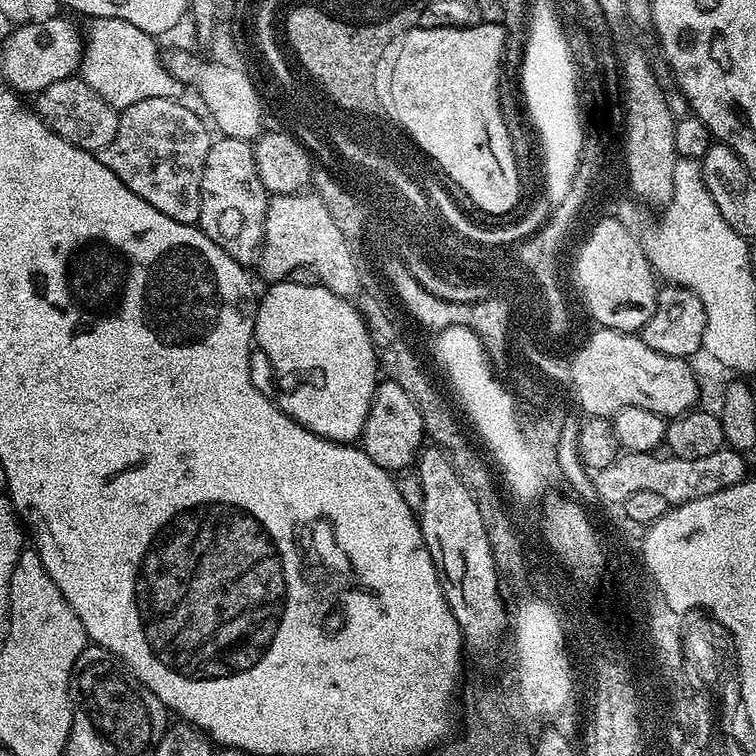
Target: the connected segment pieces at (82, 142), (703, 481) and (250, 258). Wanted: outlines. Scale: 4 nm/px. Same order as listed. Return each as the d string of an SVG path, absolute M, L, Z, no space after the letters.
M79 75L71 76L65 80L54 82L46 86L46 90L35 93L34 111L66 142L78 146L82 150L99 154L105 146L114 138L118 130L118 112L108 105Z
M727 446L719 448L706 458L678 458L673 456L667 462L658 462L650 452L621 451L606 470L595 473L594 479L599 499L605 504L623 505L630 494L637 490L651 490L662 494L670 506L685 504L694 498L702 498L706 494L714 494L723 488L742 482L749 475L750 469L744 461L745 457L735 448Z
M221 135L213 139L206 154L206 166L202 170L202 210L198 227L230 258L240 264L252 266L257 263L260 245L264 243L264 223L270 194L258 178L258 166L252 146L238 142L238 138Z

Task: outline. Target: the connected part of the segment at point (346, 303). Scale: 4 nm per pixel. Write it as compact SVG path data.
M285 278L269 283L267 287L256 305L254 344L268 355L273 370L280 375L280 409L323 440L332 440L336 444L359 441L378 383L378 365L375 348L357 305L351 299L334 294L321 283L298 286Z

